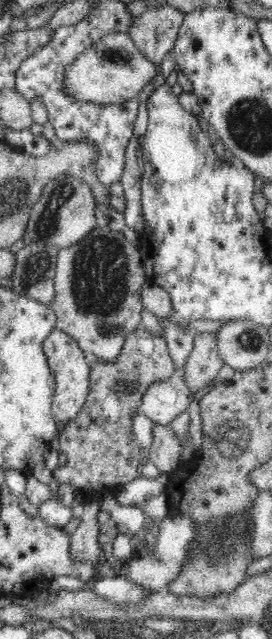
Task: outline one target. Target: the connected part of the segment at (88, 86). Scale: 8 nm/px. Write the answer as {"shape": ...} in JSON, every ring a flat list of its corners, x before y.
{"shape":[[109,33,101,41,87,46,62,74,62,91,66,96,95,104,116,104,136,99,153,83,156,67,145,57,126,33]]}

